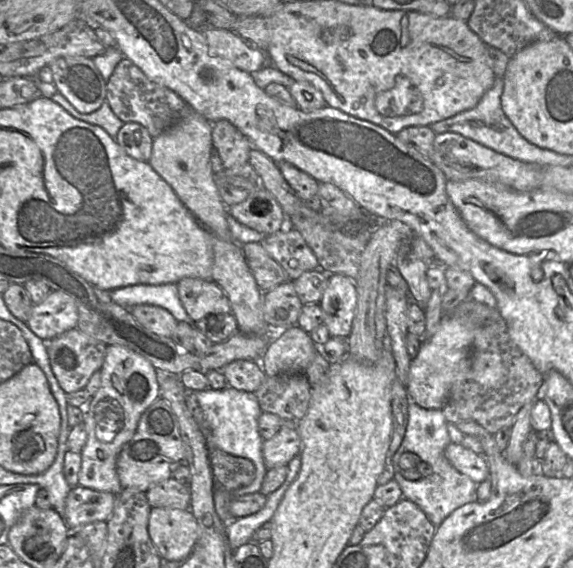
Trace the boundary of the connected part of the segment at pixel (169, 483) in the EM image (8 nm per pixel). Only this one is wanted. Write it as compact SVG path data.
M173 478L151 486L145 494L152 508L189 510L191 506L190 487L179 483Z

